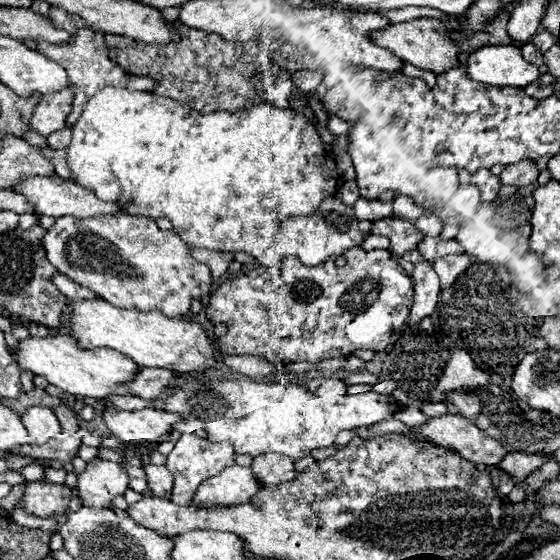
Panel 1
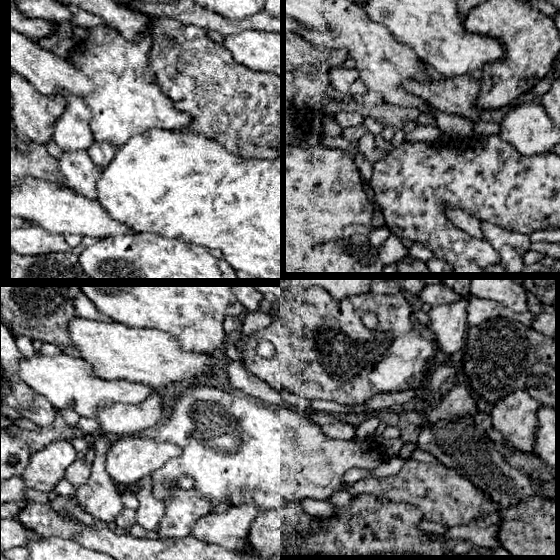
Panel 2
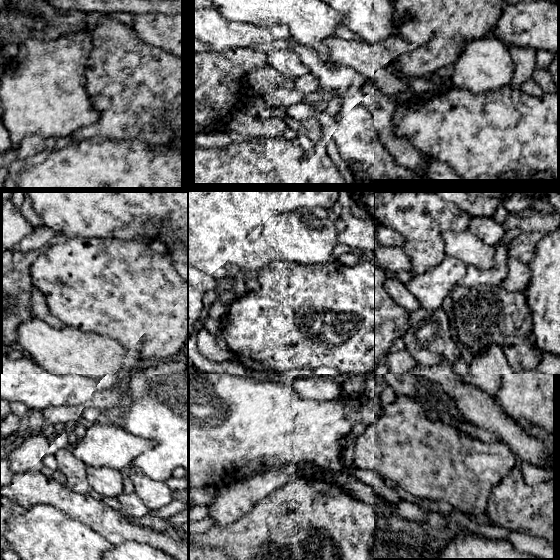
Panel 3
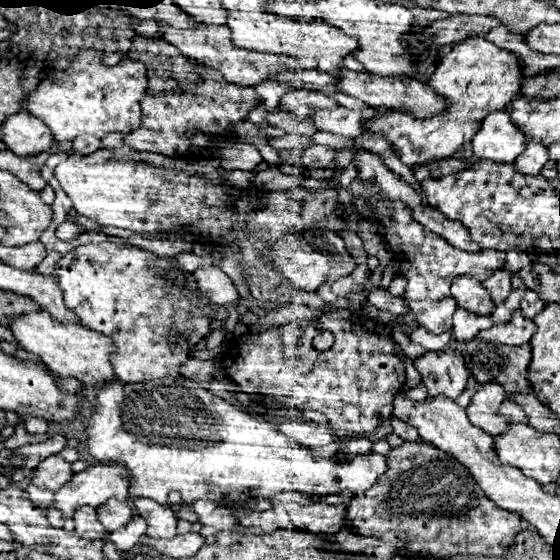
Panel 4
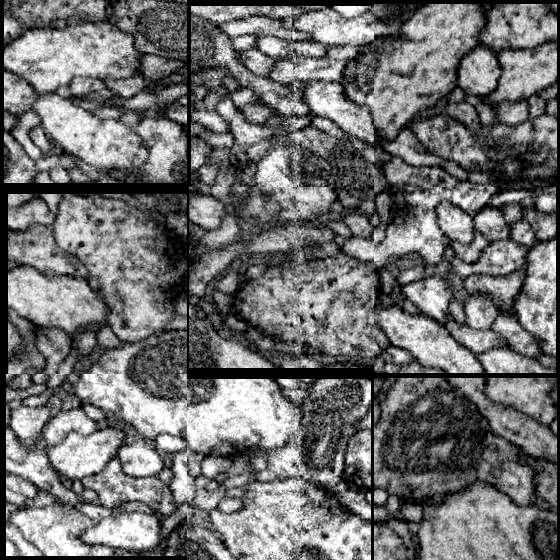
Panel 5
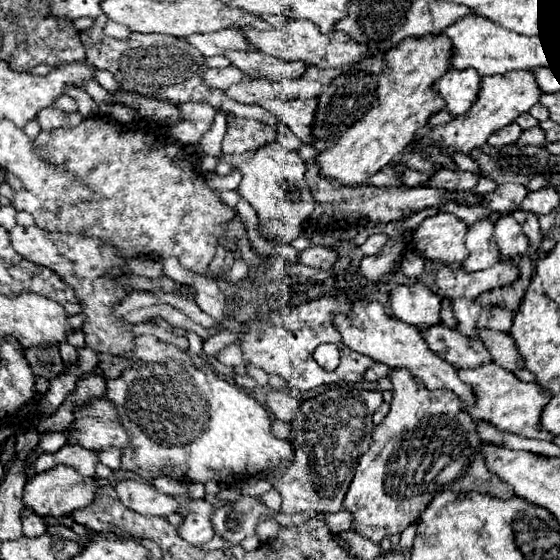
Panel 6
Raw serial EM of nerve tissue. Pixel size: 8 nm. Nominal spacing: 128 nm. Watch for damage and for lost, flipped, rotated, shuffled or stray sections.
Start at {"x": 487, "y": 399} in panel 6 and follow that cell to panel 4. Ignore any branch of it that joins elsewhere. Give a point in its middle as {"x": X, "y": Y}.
{"x": 540, "y": 456}

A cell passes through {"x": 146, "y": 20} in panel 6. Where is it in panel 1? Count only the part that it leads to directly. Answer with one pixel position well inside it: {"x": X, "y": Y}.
{"x": 240, "y": 20}

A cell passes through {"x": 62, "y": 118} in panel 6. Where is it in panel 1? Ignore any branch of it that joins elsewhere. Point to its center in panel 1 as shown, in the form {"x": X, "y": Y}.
{"x": 61, "y": 139}

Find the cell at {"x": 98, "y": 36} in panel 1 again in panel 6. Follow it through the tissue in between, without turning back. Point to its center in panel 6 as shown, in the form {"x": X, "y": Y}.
{"x": 5, "y": 94}

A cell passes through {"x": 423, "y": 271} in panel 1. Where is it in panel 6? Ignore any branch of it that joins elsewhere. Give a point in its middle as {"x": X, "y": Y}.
{"x": 483, "y": 253}

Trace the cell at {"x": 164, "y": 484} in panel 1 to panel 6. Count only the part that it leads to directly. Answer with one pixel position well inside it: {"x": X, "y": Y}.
{"x": 198, "y": 529}

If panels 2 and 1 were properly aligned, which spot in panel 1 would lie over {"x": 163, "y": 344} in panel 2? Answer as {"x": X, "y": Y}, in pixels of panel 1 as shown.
{"x": 130, "y": 319}

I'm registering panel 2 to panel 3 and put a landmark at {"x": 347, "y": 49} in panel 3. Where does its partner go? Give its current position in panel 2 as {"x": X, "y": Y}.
{"x": 400, "y": 68}

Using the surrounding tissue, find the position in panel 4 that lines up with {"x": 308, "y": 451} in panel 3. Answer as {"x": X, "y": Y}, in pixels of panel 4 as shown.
{"x": 306, "y": 502}

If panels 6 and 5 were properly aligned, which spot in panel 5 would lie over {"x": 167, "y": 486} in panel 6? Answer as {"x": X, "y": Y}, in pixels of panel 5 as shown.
{"x": 166, "y": 445}

